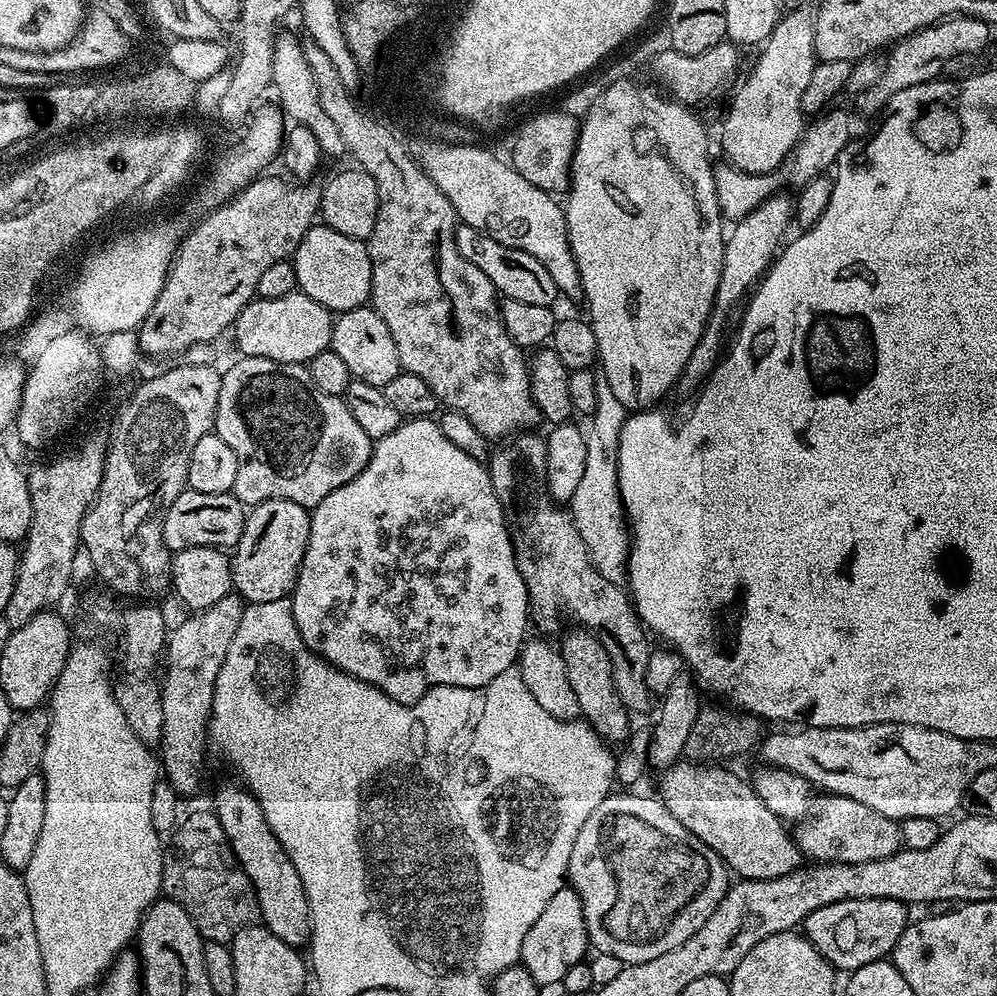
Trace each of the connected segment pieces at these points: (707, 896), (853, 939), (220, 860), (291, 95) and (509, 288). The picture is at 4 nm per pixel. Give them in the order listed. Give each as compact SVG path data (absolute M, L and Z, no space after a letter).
M618 792L608 795L594 814L582 822L574 851L570 853L566 880L582 902L589 945L596 952L614 954L614 958L627 966L670 954L670 950L682 946L686 938L702 930L706 918L718 910L729 890L730 869L706 842L694 838L655 795L631 796L628 792Z
M858 898L834 902L814 910L804 919L802 934L832 963L833 968L844 974L857 972L870 962L891 957L896 951L898 938L908 929L910 923L909 905L894 898Z
M215 811L192 812L171 833L162 866L163 895L186 910L205 941L228 944L247 924L260 920L258 898L246 870L238 862Z
M281 31L273 39L272 46L272 83L271 87L276 88L278 103L289 117L292 116L296 124L309 127L318 140L318 146L325 157L345 155L346 145L344 136L338 130L338 126L332 121L332 116L326 114L326 110L320 104L318 98L318 86L314 82L314 74L310 70L310 62L306 62L304 44L296 36Z
M463 226L456 230L456 249L458 254L462 254L462 258L466 258L466 262L474 262L474 266L478 266L478 270L482 270L486 278L490 278L490 282L504 300L530 302L533 306L555 305L558 293L554 278L546 274L546 266L542 266L538 258L530 258L530 254L522 250L502 246L494 238L482 236L478 230Z

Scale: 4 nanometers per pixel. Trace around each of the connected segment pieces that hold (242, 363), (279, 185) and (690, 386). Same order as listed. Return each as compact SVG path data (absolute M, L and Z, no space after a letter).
M240 356L228 369L223 369L218 390L214 430L220 435L222 442L226 442L226 446L230 446L230 450L234 450L234 458L238 458L238 478L234 478L232 492L245 506L261 504L267 500L289 500L290 502L298 502L298 506L309 510L316 508L318 502L322 502L322 498L326 498L326 494L334 494L334 490L338 490L338 486L346 486L346 482L353 480L364 469L366 462L372 456L374 447L374 441L366 434L366 430L362 430L362 426L358 426L354 414L350 414L348 405L344 403L343 399L339 396L322 394L322 390L313 386L305 365L279 364L270 358L254 358L253 356Z
M269 174L261 175L259 178L246 185L241 192L232 200L226 201L221 208L211 209L207 213L205 220L200 220L196 224L196 229L189 231L184 239L180 242L180 248L176 252L176 259L172 261L172 268L168 272L166 282L162 286L162 290L158 294L158 298L154 302L154 306L150 310L150 314L143 320L138 329L138 337L140 341L140 351L145 357L148 356L172 356L175 352L184 352L187 348L192 348L195 344L200 344L203 340L212 340L215 336L220 336L224 331L231 329L235 325L238 314L248 305L256 296L256 287L258 286L258 278L271 266L279 260L287 260L293 255L298 246L298 242L302 242L305 234L314 227L314 221L318 216L320 207L320 188L314 186L311 188L308 182L301 183L301 188L295 188L292 184L287 184L284 180L275 180Z
M779 192L766 202L762 202L761 206L755 207L750 214L731 227L729 234L725 237L722 274L719 276L718 290L715 291L711 314L703 328L702 338L698 338L698 346L694 346L694 354L690 354L690 362L686 362L682 374L676 379L675 395L692 398L704 387L708 375L714 371L722 355L724 346L722 334L726 326L726 318L731 314L735 304L747 297L749 290L771 267L780 248L778 244L780 242L782 244L787 237L786 232L789 224L790 226L792 224L793 214L793 199L787 193Z

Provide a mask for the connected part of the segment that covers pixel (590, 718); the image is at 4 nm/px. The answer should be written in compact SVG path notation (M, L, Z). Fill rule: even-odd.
M579 626L573 629L573 632L565 634L564 641L559 641L558 647L562 654L562 662L566 662L566 678L570 678L570 690L574 690L574 695L578 698L580 716L605 742L627 741L630 735L630 713L618 698L610 654L606 654L598 638L591 632Z

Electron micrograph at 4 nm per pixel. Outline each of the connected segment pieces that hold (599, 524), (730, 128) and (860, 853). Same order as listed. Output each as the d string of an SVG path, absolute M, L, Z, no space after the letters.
M602 378L597 379L598 406L586 424L586 471L574 490L574 498L570 501L570 515L582 542L586 542L586 550L590 554L592 564L608 580L623 581L628 566L630 551L630 528L626 523L624 503L620 501L620 487L616 473L616 451L620 428L626 419L626 410L618 398L614 398L614 390Z
M805 6L788 12L777 20L774 30L768 35L759 49L760 57L756 65L748 72L744 85L736 92L728 113L724 116L724 125L720 128L720 148L724 151L723 159L743 172L772 172L783 164L784 159L800 143L806 128L806 113L802 106L802 94L810 82L810 74L818 63L814 50L814 26L816 12Z
M831 794L823 798L825 800L815 805L808 819L795 825L796 832L794 828L796 845L805 857L813 856L816 862L861 864L878 862L901 851L900 825L897 821L886 818L886 814L878 814L878 810L870 810L870 806L862 806L862 802L854 802L854 798Z

